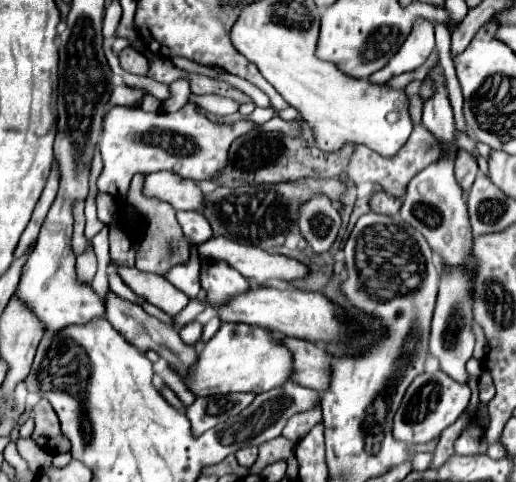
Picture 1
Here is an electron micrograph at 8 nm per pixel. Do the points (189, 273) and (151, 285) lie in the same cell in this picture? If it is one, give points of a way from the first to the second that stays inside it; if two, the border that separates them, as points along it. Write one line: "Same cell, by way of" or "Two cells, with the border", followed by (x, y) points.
Two cells, with the border (166, 277), (166, 280), (168, 280), (170, 284), (176, 286), (178, 290), (181, 290), (182, 292), (184, 292), (184, 294), (187, 294), (191, 299)

